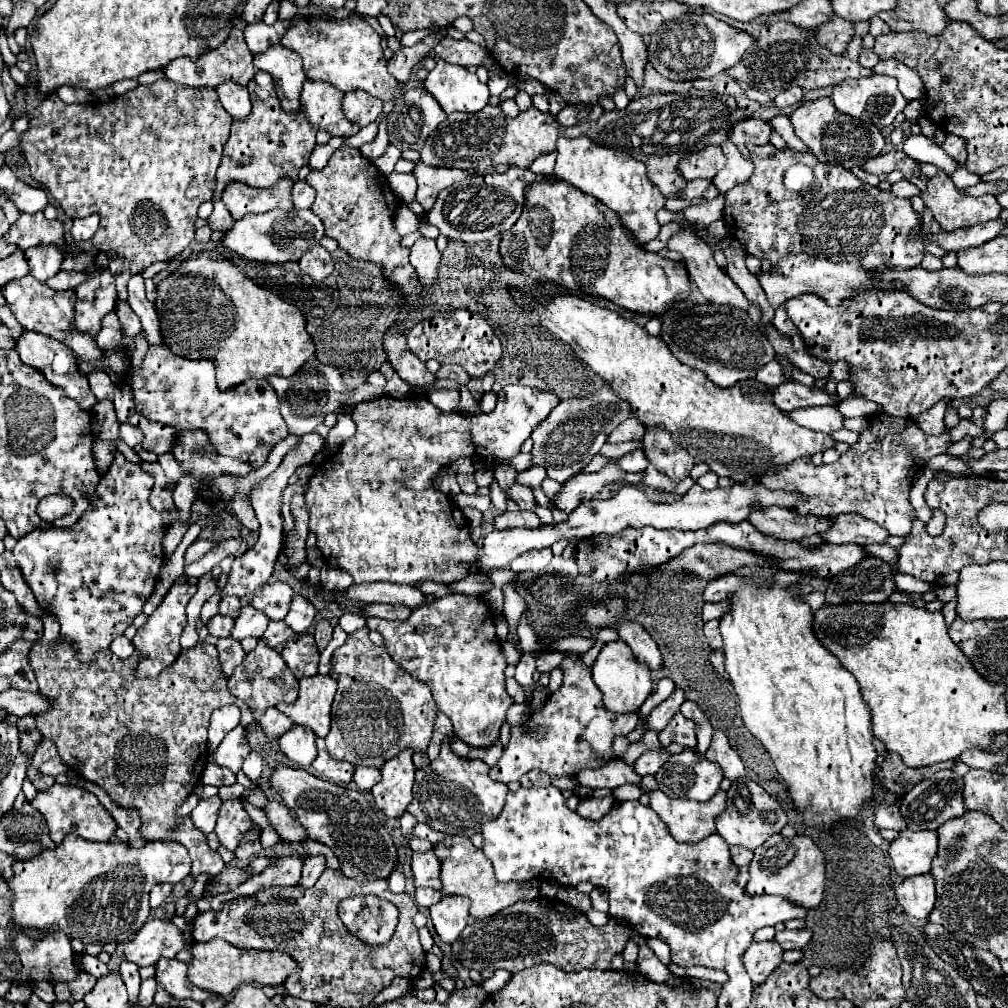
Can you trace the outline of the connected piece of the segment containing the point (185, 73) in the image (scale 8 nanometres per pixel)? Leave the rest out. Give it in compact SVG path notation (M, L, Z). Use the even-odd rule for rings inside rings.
M233 28L231 34L227 36L227 40L219 48L205 52L203 56L199 56L199 60L179 58L179 60L173 60L171 64L167 64L167 68L161 68L161 70L169 80L185 84L185 86L193 86L193 88L201 88L201 86L217 88L225 80L233 80L241 86L247 86L247 82L257 74L257 68L253 64L253 54L249 52L249 48L243 40L243 30L239 30L239 28Z

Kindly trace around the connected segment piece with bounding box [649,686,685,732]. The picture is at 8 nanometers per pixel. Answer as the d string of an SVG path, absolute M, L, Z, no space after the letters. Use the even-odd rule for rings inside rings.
M675 686L673 694L671 694L667 700L663 700L657 708L653 708L653 712L649 714L649 728L661 732L661 730L671 722L671 718L679 712L679 706L681 706L683 702L685 702L683 690L681 690L679 686Z

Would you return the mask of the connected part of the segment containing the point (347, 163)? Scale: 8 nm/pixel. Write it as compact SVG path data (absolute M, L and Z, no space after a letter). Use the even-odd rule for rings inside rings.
M341 146L333 152L323 170L313 170L307 176L307 184L317 190L317 198L311 210L323 220L325 236L339 242L339 248L357 260L377 262L383 268L383 278L395 286L403 300L405 310L419 310L417 300L423 296L417 284L417 274L409 264L409 248L401 246L401 236L395 230L393 218L399 208L399 198L389 188L387 178L361 156L357 148Z

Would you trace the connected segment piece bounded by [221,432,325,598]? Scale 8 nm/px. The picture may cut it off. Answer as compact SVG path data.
M315 432L305 434L301 438L299 448L293 450L293 452L289 452L283 458L281 466L267 480L263 480L263 484L261 484L259 490L255 490L251 494L251 504L253 504L253 510L255 510L257 520L261 524L259 526L259 540L255 542L255 546L249 548L249 552L245 552L243 556L235 558L233 570L229 572L229 578L227 578L225 588L221 590L221 596L231 594L231 596L237 596L237 598L243 598L243 596L247 596L247 594L257 592L259 588L263 588L269 582L269 578L273 576L275 564L277 564L277 558L279 558L279 550L281 550L281 540L283 540L283 524L281 524L281 516L279 516L279 510L281 510L281 492L287 486L289 476L297 470L297 466L303 466L303 464L311 464L313 462L315 454L319 450L323 450L323 442L325 440L319 434L315 434Z

